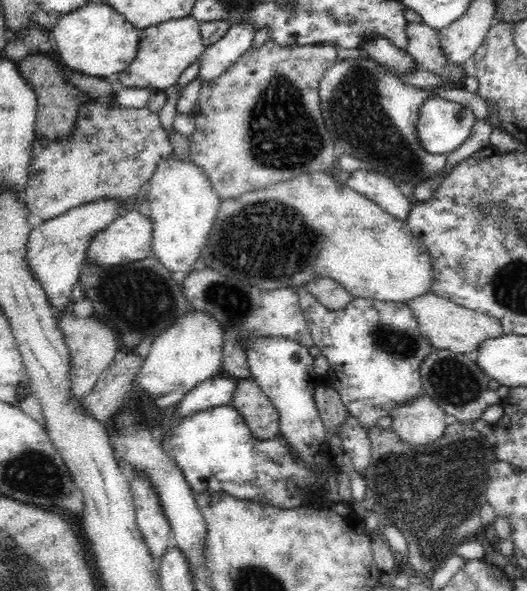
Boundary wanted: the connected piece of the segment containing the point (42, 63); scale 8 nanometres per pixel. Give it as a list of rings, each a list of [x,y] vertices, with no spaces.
[[[30,54],[23,57],[17,66],[23,79],[27,80],[31,84],[31,88],[35,90],[38,99],[35,121],[37,137],[53,139],[54,141],[71,137],[71,133],[75,129],[75,117],[77,117],[79,105],[93,101],[92,97],[68,81],[59,60],[55,57],[45,54]]]

